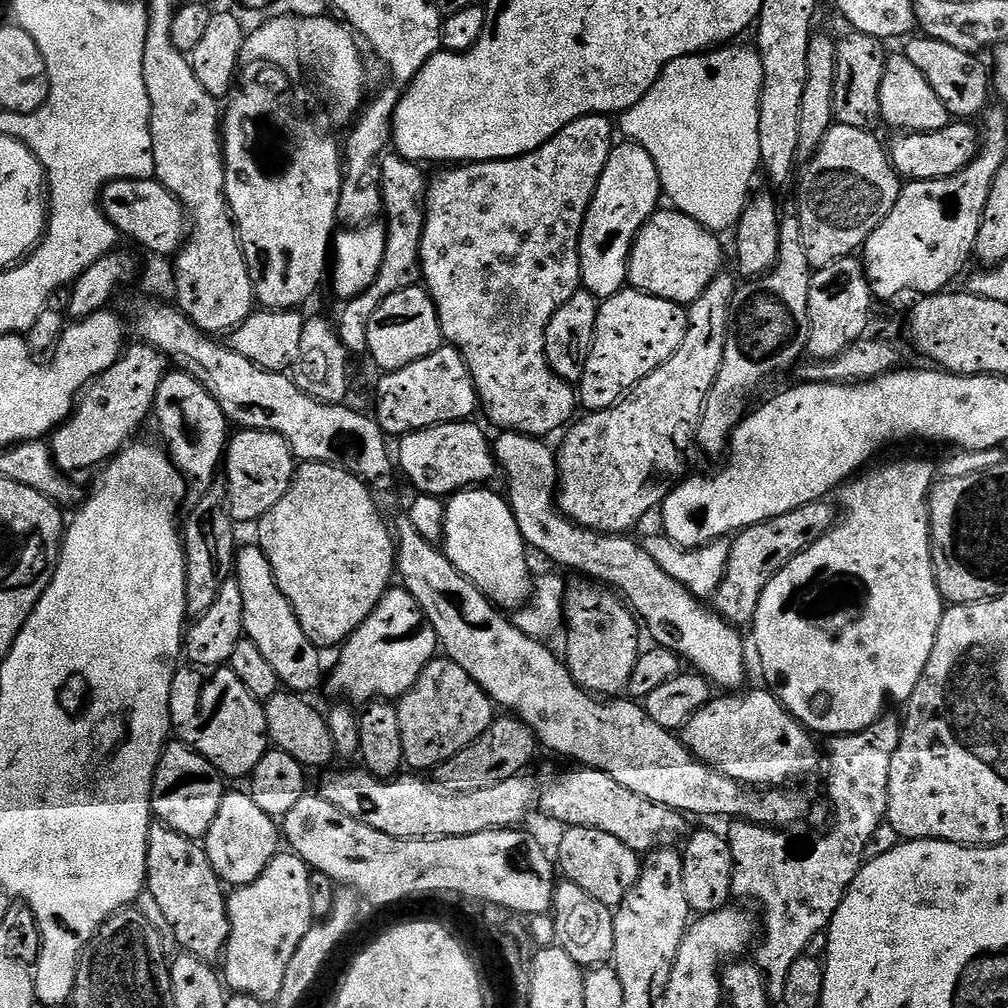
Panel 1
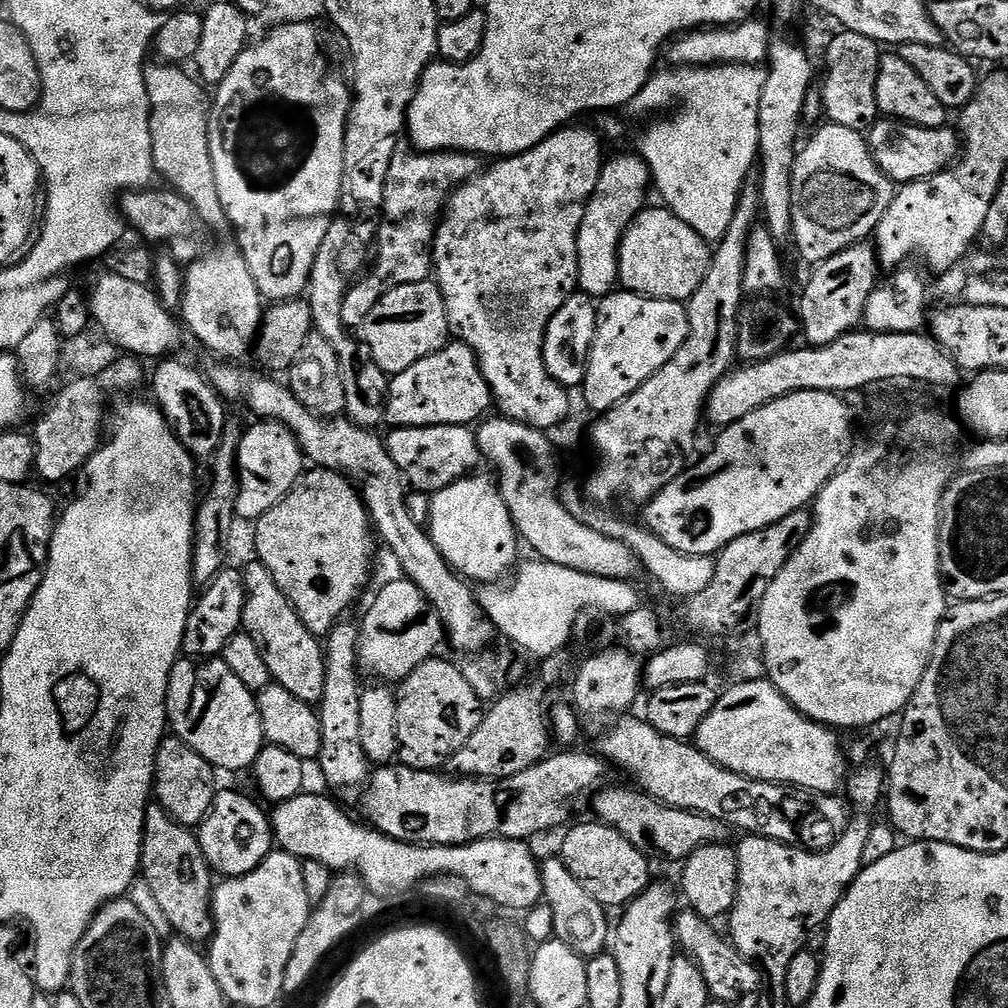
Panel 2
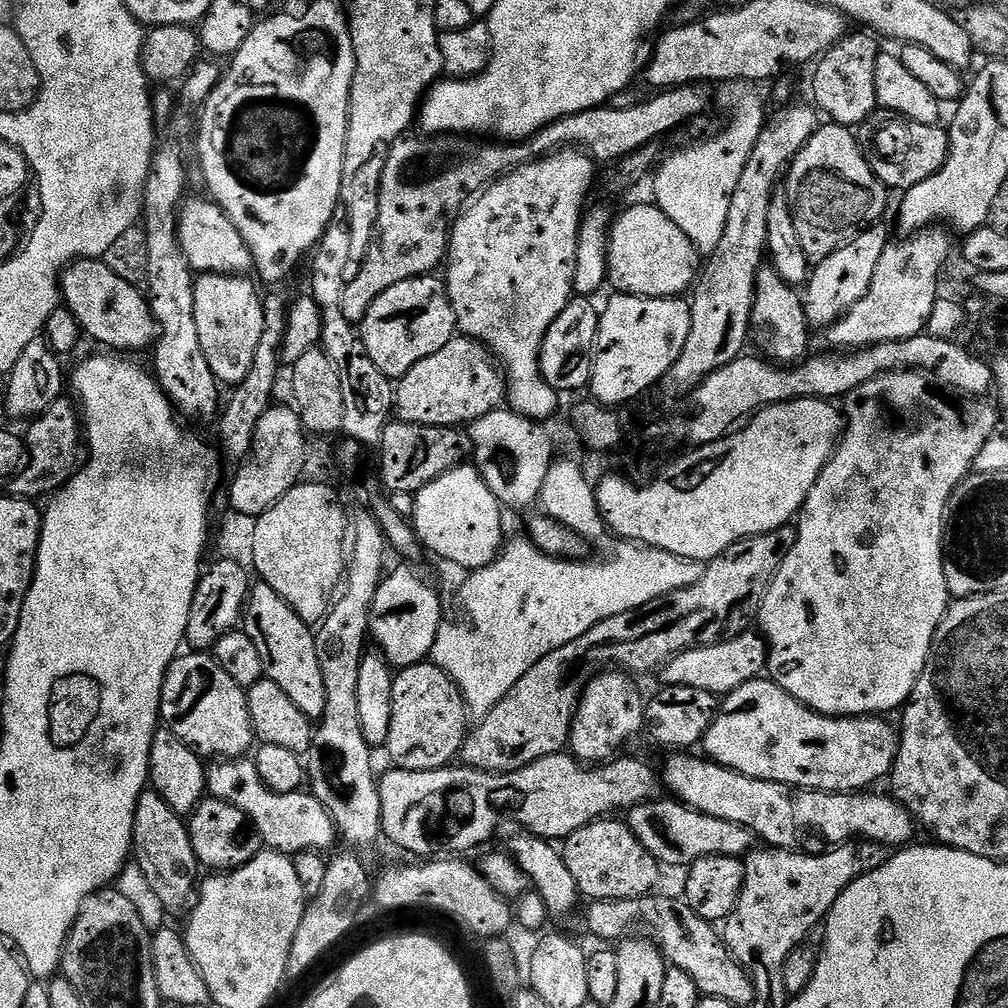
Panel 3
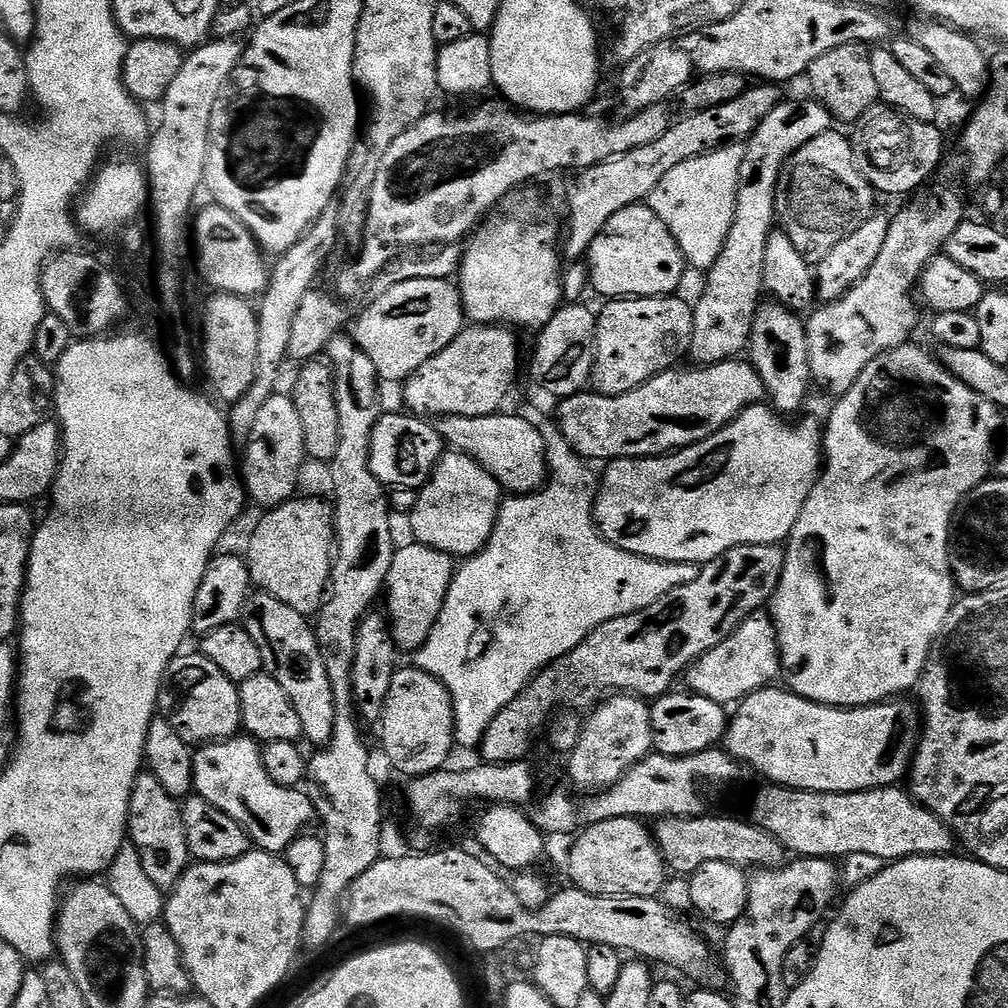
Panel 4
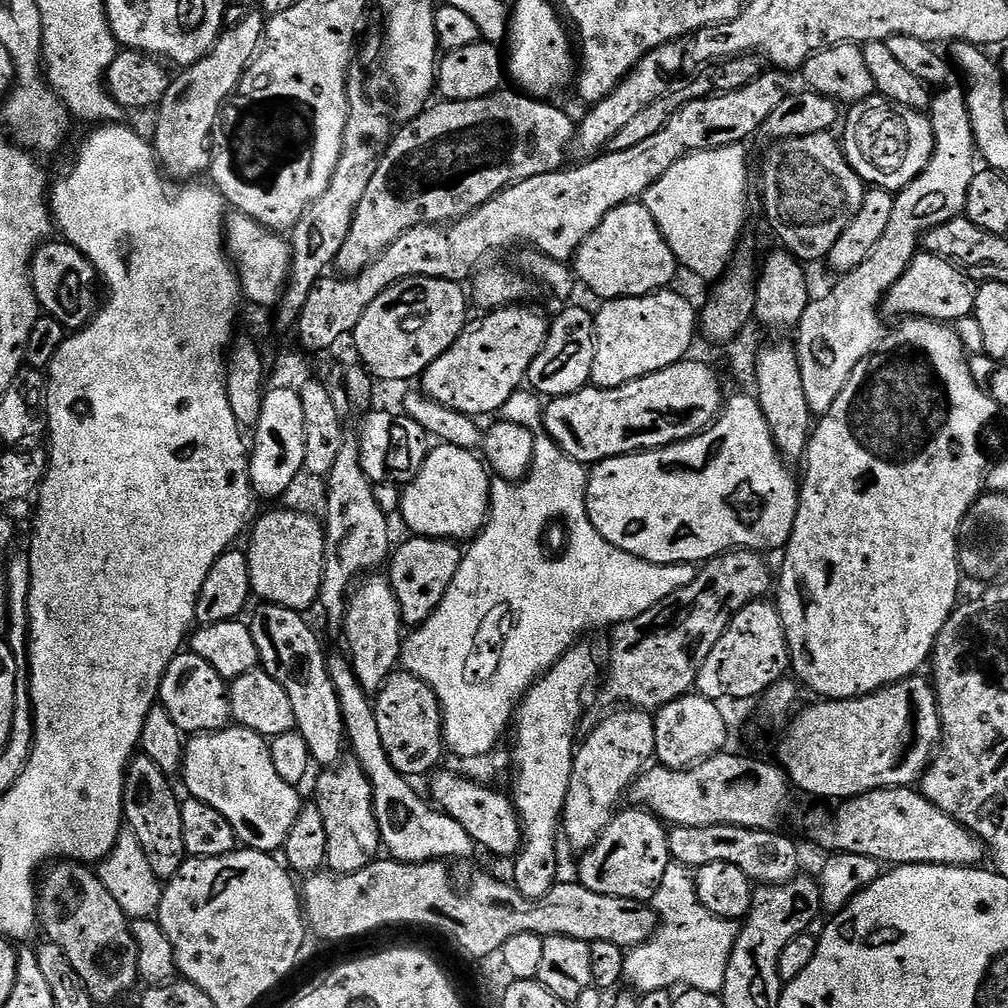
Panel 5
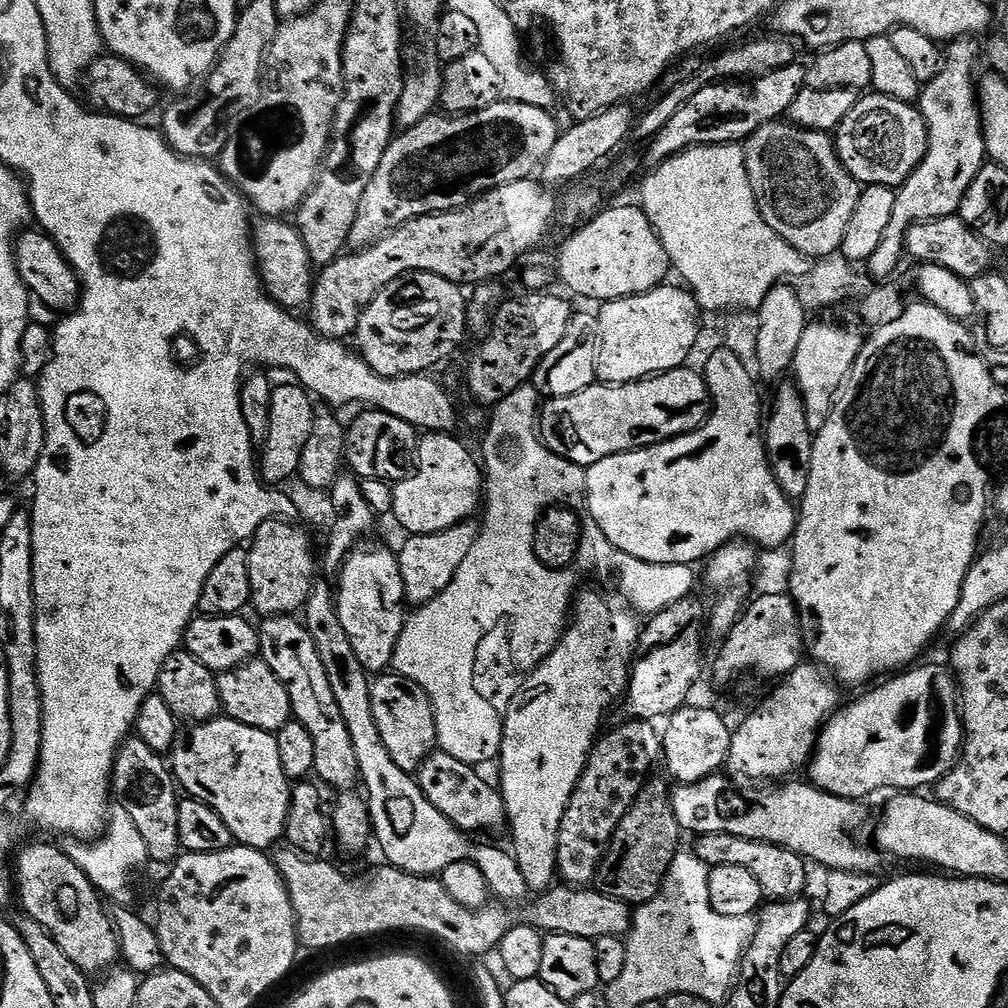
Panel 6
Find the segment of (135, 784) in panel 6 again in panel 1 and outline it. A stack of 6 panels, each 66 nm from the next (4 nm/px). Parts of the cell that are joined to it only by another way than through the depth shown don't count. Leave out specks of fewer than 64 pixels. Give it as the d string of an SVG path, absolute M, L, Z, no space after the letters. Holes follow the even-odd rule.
M153 826L148 831L146 870L146 890L154 902L158 902L166 922L170 922L170 930L174 930L177 945L203 960L219 961L230 938L228 896L225 885L210 866L210 858L204 853L203 843L169 828Z

